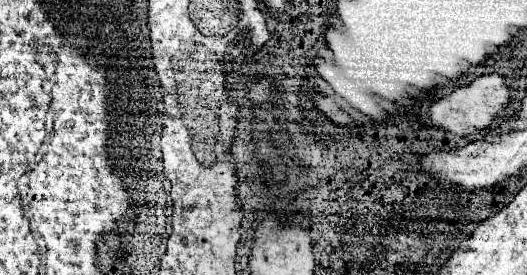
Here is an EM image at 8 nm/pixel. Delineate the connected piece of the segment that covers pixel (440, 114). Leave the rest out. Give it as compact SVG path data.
M501 73L481 75L467 87L457 87L451 95L441 99L441 105L431 105L431 121L433 125L441 125L441 129L467 137L479 131L485 131L497 113L509 103L509 87L505 85L505 77Z

